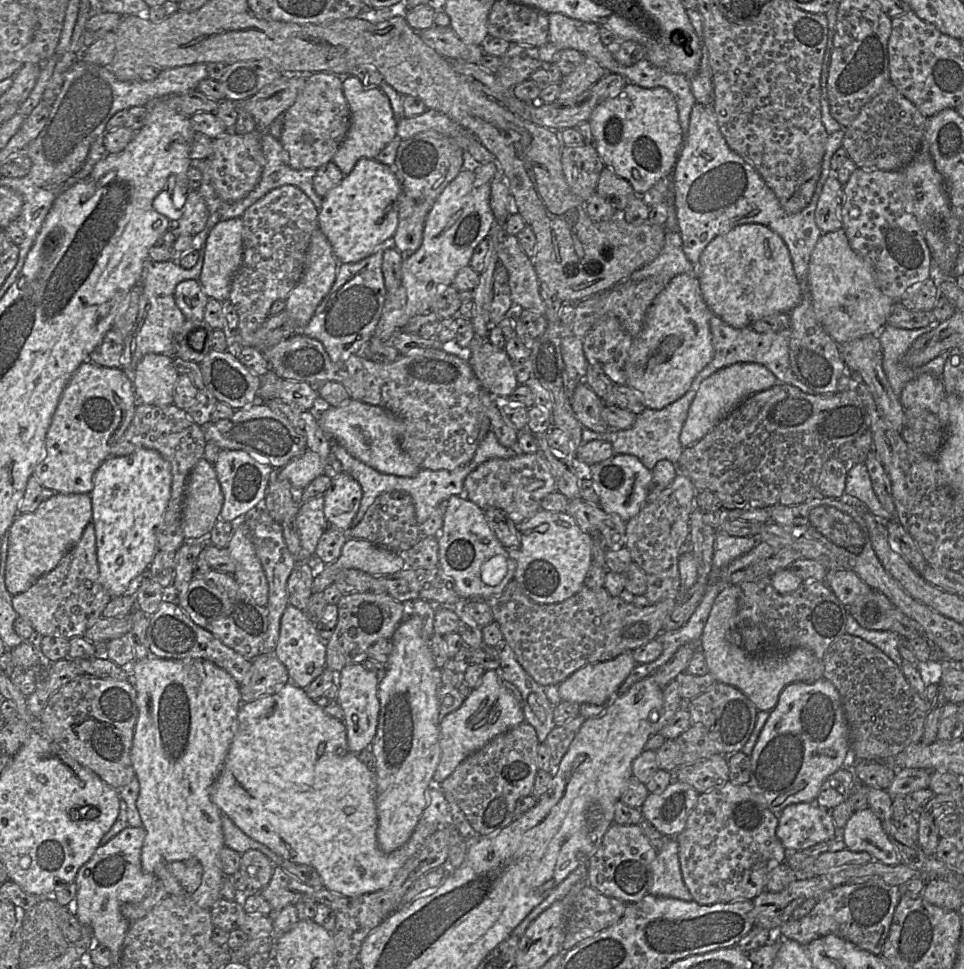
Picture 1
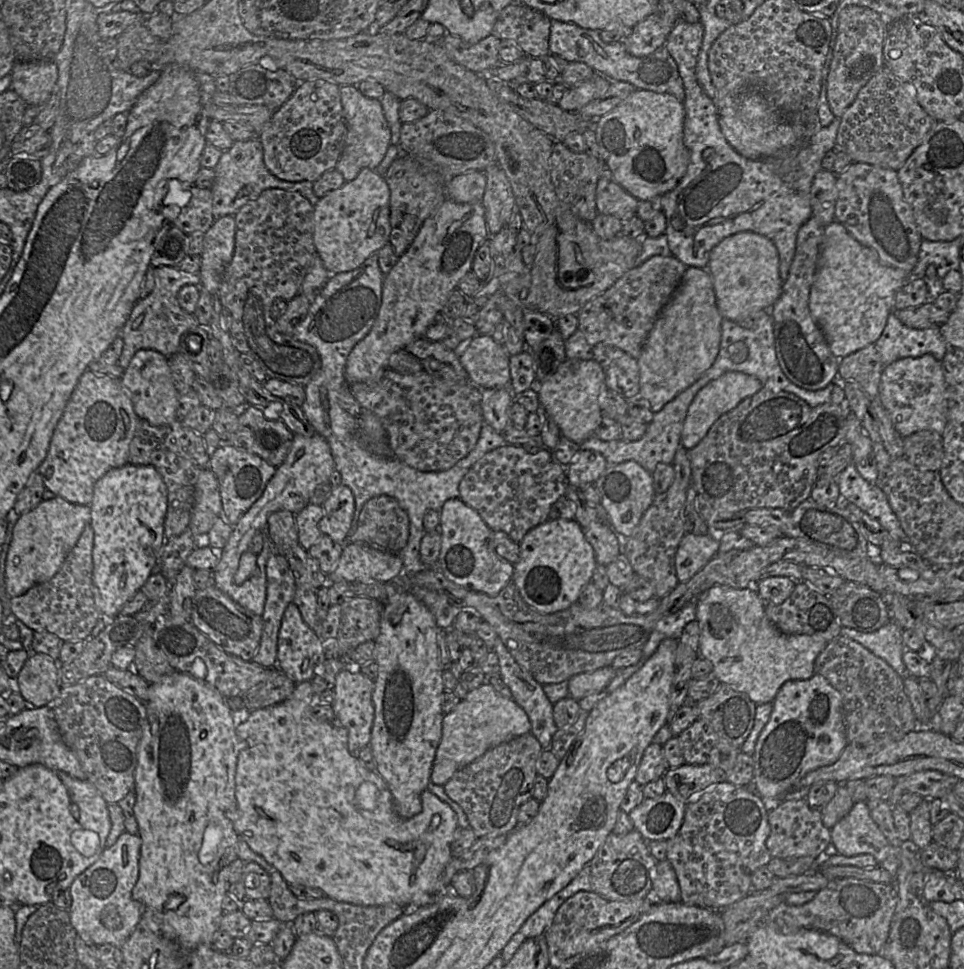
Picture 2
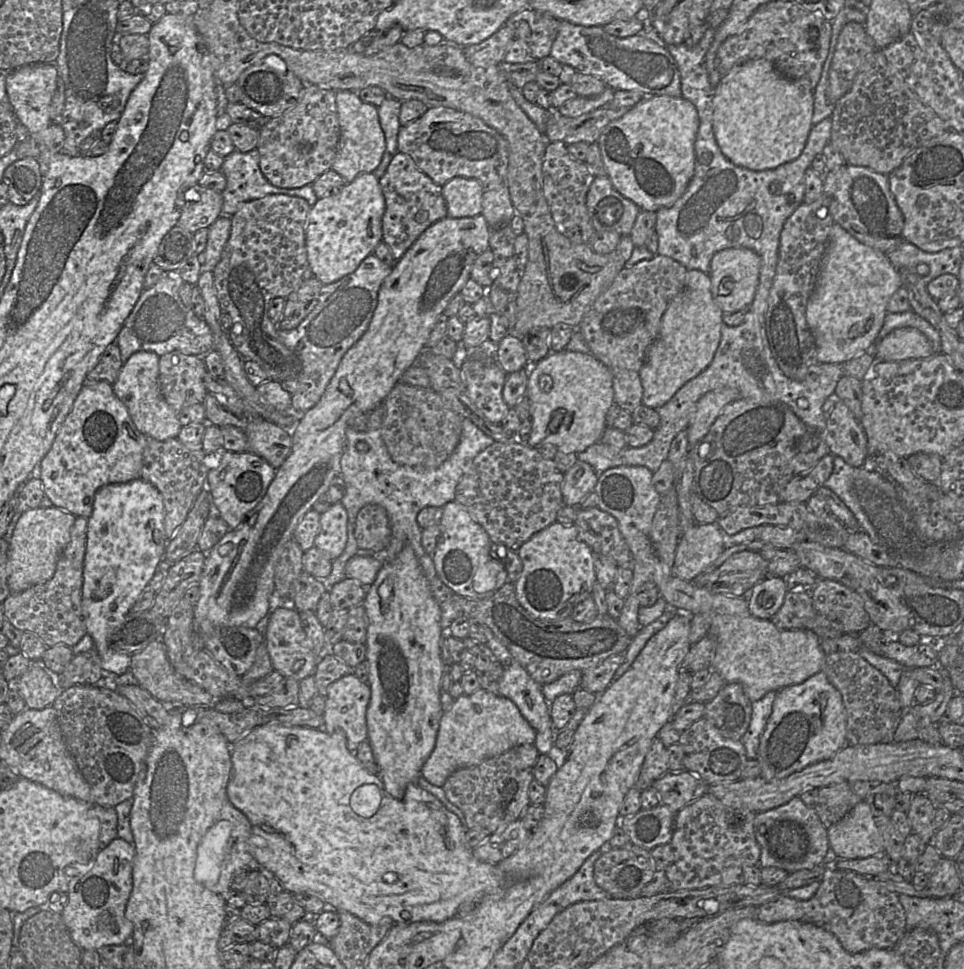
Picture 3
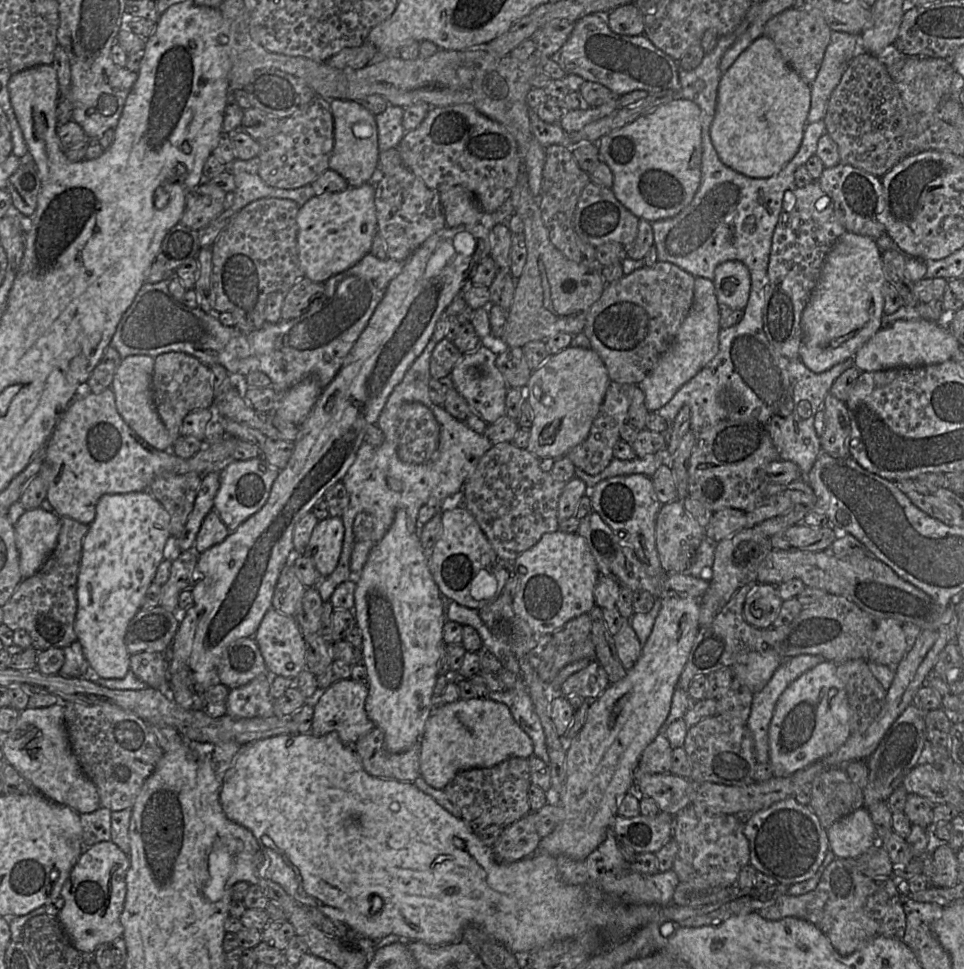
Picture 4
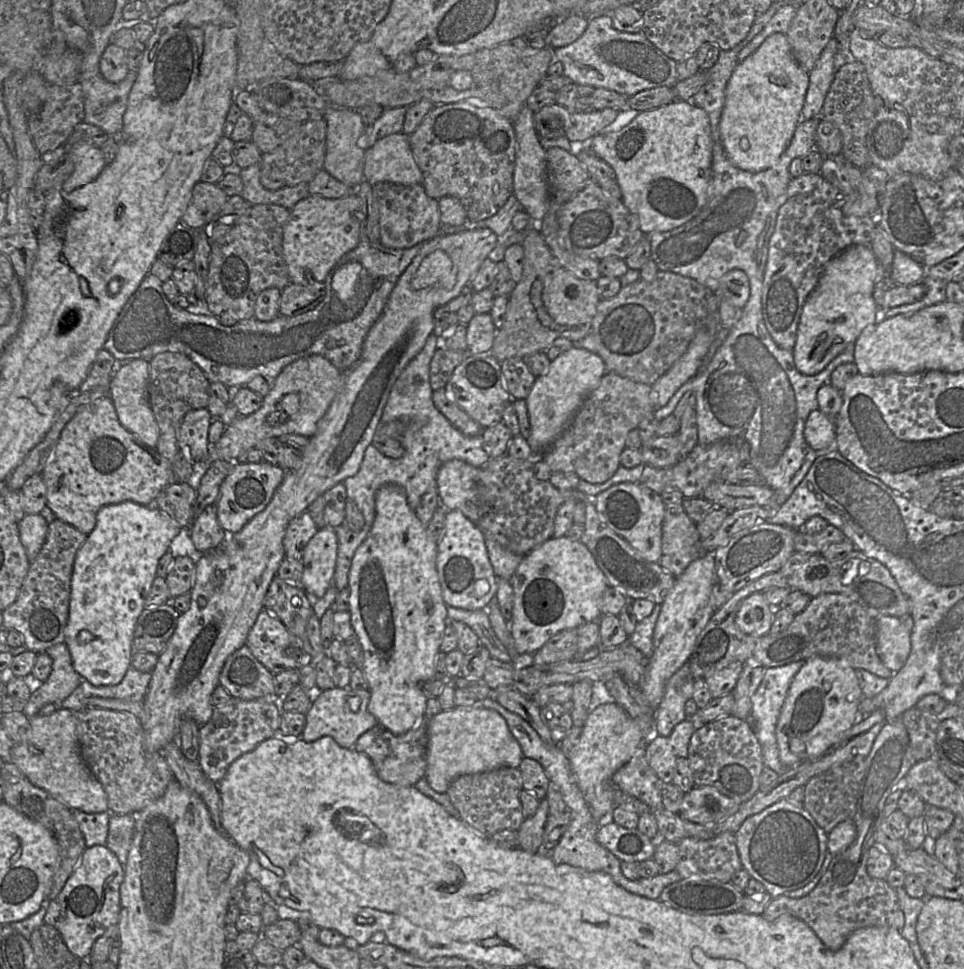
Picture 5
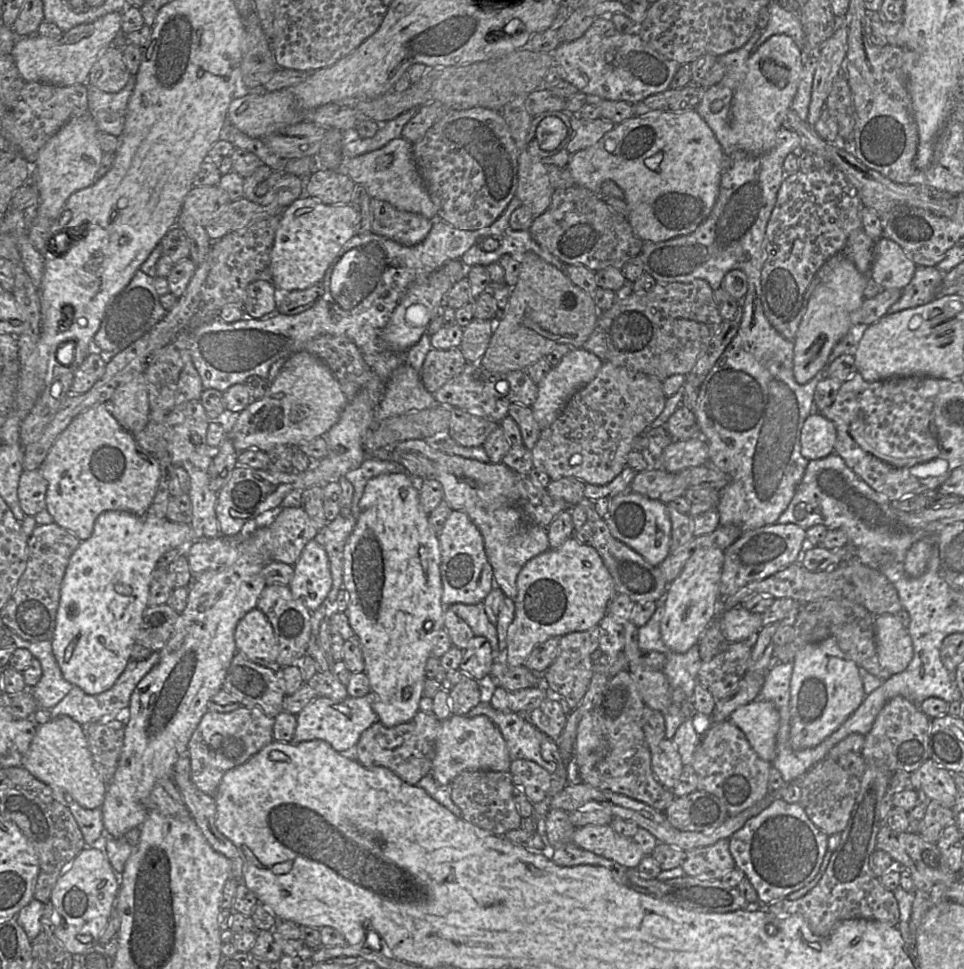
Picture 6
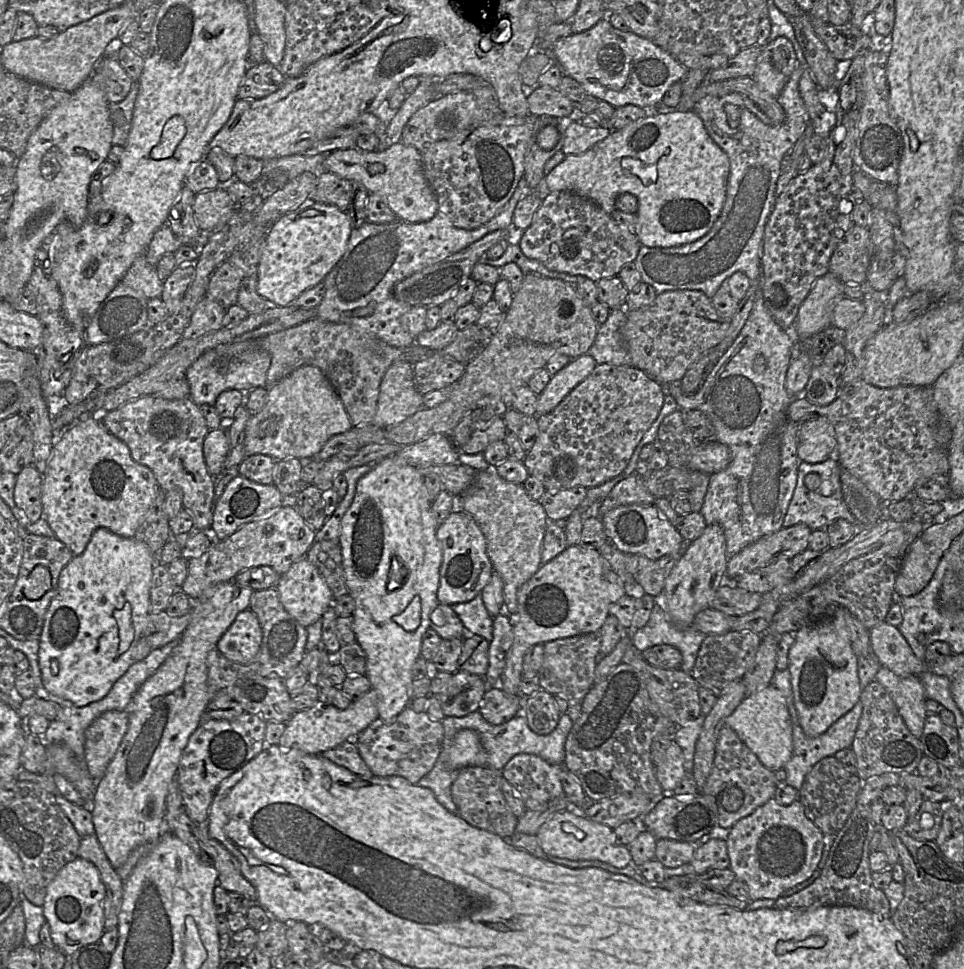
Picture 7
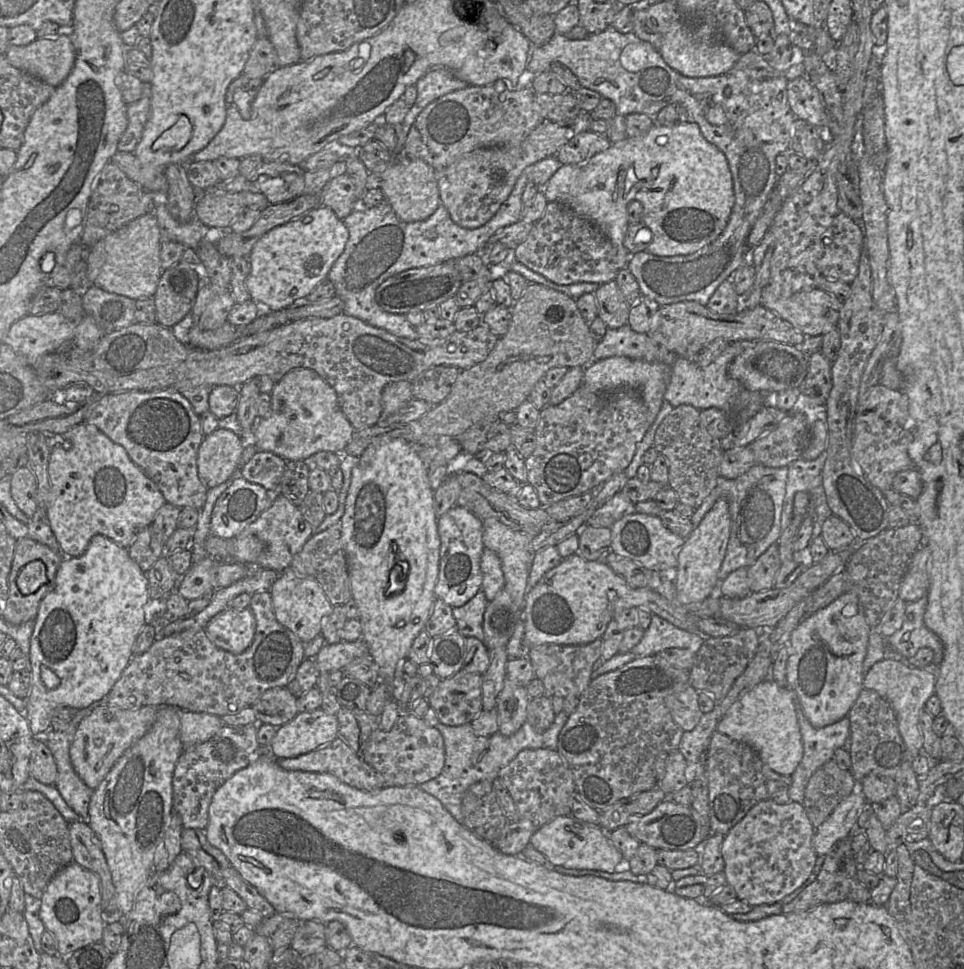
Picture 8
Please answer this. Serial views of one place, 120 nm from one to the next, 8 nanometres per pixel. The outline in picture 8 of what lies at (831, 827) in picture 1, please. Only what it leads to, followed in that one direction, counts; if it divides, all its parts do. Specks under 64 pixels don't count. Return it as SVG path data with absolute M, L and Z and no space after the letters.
M771 799L760 801L723 836L721 854L727 884L734 888L738 899L751 906L780 902L798 889L814 869L818 857L812 845L814 833L815 829L802 804L790 801L779 805Z

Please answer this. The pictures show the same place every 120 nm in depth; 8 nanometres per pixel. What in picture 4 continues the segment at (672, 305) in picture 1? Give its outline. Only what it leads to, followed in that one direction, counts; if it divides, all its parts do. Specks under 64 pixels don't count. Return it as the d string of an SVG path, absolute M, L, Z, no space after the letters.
M695 277L693 304L688 315L654 369L639 384L645 393L645 404L650 412L666 405L685 383L717 355L720 331L720 304L716 297L714 281Z

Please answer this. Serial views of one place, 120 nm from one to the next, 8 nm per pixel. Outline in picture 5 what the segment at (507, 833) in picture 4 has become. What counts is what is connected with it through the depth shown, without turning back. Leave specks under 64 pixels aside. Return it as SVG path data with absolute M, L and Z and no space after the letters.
M543 798L539 802L536 813L526 817L517 830L518 847L531 853L537 853L542 844L544 827L548 817L548 801Z

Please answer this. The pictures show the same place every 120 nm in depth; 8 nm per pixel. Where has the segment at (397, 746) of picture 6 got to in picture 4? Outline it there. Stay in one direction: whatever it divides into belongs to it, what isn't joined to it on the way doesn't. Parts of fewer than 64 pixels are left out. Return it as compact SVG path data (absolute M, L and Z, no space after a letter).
M374 727L355 743L354 750L371 776L411 783L420 776L421 741L402 753L392 754L385 748L383 731Z

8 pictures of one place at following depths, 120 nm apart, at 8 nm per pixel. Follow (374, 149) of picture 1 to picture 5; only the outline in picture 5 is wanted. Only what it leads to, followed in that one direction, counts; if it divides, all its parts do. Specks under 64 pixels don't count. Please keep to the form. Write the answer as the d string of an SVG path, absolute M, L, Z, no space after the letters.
M329 106L326 109L324 119L327 122L327 132L326 155L323 168L345 185L357 188L364 180L363 169L366 151L358 146L358 140L364 134L368 125L363 123L357 110L335 106Z

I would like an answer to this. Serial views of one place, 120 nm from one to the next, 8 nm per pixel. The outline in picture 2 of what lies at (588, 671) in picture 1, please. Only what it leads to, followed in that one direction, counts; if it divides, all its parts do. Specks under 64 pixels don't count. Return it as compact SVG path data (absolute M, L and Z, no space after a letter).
M611 665L574 675L568 679L569 696L579 701L586 696L604 691L616 675L617 671Z

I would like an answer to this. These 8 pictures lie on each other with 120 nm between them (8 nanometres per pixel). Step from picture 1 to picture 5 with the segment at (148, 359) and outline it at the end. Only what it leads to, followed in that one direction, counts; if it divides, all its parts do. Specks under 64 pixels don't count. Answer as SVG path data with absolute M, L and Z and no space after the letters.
M133 359L124 363L118 363L110 381L109 396L113 401L121 425L145 445L156 449L159 438L159 428L148 399L148 380L148 360Z

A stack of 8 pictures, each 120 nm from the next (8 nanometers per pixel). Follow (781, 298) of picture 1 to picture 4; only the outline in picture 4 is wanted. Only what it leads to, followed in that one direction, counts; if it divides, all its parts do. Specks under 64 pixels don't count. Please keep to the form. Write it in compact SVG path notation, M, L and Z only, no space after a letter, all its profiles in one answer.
M741 261L723 262L715 269L714 287L720 306L743 310L751 291L750 271Z

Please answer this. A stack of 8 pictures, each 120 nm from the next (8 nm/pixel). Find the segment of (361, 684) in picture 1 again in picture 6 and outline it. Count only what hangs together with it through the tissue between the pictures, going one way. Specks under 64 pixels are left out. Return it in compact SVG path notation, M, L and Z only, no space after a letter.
M370 691L363 697L354 698L348 696L344 701L344 706L350 708L349 715L345 715L338 709L344 707L337 701L326 697L317 696L299 714L297 714L297 725L292 739L292 743L301 743L312 740L323 740L331 745L338 753L355 750L360 736L364 731L378 721L378 716L373 710L375 694Z

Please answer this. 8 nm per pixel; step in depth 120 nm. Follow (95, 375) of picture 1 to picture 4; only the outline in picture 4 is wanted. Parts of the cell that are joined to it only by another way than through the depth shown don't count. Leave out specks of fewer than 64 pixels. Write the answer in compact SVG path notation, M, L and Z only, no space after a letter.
M109 387L98 394L87 392L76 397L62 413L46 443L39 476L46 485L46 498L53 506L55 514L60 518L69 517L80 523L90 525L95 519L96 505L101 496L148 490L158 472L161 471L171 471L177 474L195 472L205 475L213 471L215 464L227 458L233 459L235 439L237 438L226 435L219 442L204 444L203 449L189 459L179 458L172 451L157 450L138 437L125 423L117 411L115 396L111 387Z

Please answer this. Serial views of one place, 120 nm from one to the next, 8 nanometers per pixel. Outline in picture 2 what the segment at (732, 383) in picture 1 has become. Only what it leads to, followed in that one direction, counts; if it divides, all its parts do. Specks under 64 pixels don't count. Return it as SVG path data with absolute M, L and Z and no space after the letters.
M730 371L709 382L695 396L690 404L681 433L681 444L690 450L708 433L712 425L726 412L735 408L742 400L763 388L761 381L743 372Z

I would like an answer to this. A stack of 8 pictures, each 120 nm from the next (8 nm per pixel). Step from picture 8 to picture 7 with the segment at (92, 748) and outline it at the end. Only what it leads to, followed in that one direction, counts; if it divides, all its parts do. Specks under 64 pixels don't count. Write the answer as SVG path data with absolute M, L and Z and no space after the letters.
M107 711L98 717L85 732L84 762L90 775L100 780L125 736L129 713Z

